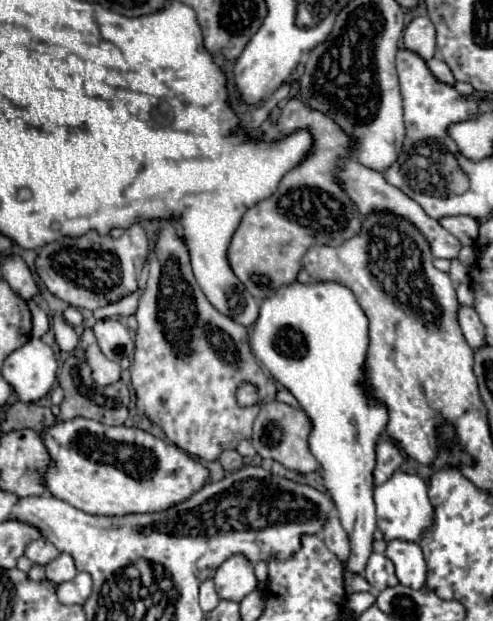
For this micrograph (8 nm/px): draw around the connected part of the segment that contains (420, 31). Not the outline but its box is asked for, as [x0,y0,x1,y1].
[404,16,436,60]

